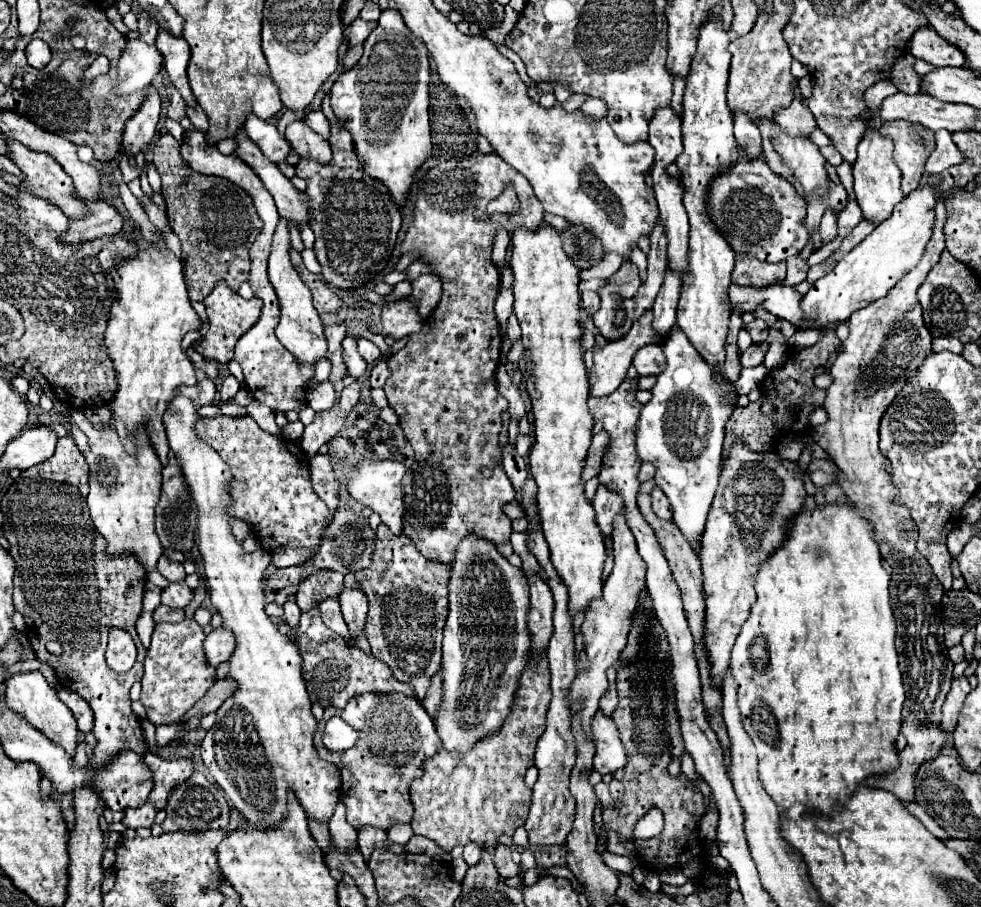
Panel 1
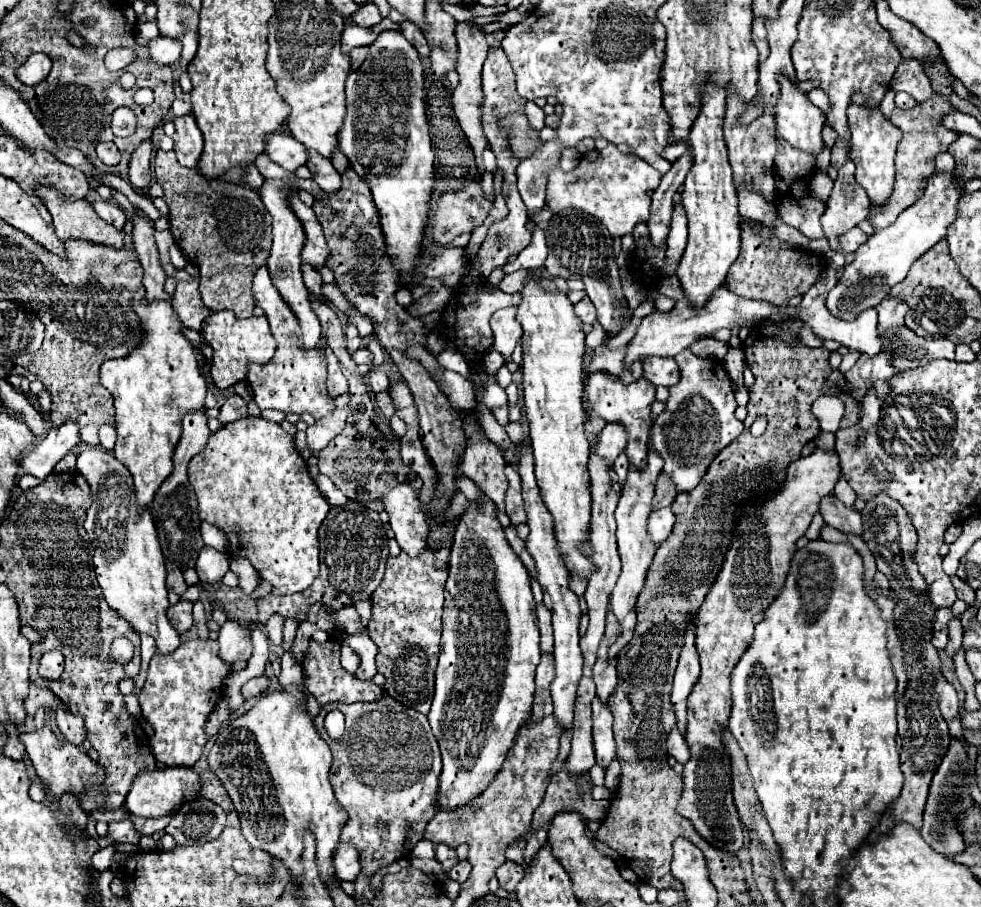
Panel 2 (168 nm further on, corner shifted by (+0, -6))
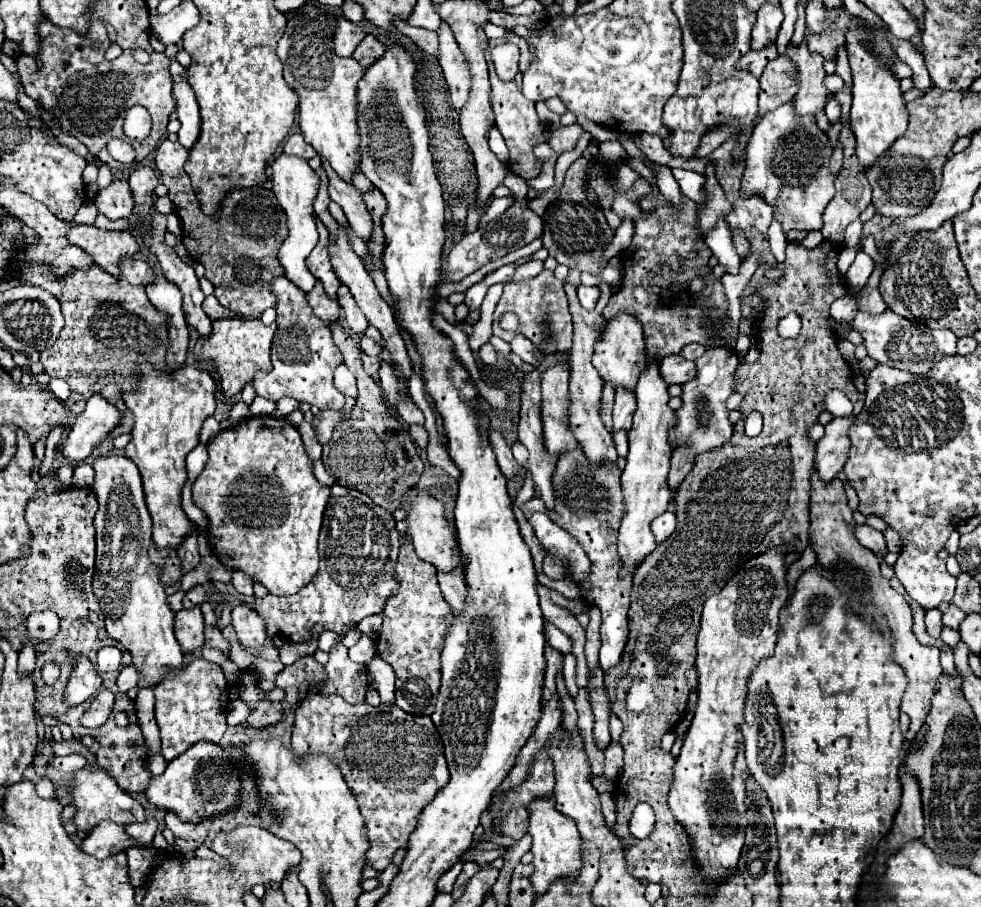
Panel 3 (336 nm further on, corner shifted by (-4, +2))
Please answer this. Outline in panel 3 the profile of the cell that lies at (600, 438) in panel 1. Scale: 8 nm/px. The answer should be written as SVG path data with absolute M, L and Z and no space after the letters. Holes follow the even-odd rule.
M617 388L615 392L615 406L613 406L613 430L629 430L631 428L631 418L635 414L635 394Z

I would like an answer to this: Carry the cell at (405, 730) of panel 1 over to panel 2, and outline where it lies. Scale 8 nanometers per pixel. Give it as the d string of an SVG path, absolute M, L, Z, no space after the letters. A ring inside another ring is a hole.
M387 694L373 702L325 704L315 718L315 726L331 748L333 766L329 780L337 802L349 816L341 830L341 840L353 842L361 854L363 872L375 874L381 864L407 856L423 838L423 830L435 814L441 774L437 740L429 730L425 714L403 706ZM331 710L341 710L345 714L347 728L339 742L331 740L323 726Z

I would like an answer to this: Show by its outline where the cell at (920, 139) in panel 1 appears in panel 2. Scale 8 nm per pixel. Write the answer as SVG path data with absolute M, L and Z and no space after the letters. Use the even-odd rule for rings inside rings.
M939 94L929 98L923 104L917 104L911 110L899 110L899 108L893 110L889 120L899 130L903 130L903 138L897 146L897 158L895 158L895 168L897 168L895 176L897 176L897 180L895 180L895 190L893 190L889 202L885 206L871 206L871 210L869 210L867 220L875 230L891 226L897 220L897 216L905 208L909 208L923 194L927 178L935 172L935 156L939 152L945 152L949 148L949 144L957 140L959 134L953 134L951 130L945 130L945 126L941 126L937 122L937 118L941 118L941 114L947 114L949 110L953 110L953 106L949 104L947 98L943 98Z

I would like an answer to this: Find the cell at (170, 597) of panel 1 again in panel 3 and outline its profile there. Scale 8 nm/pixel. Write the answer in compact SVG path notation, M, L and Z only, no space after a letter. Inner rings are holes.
M183 608L175 616L175 636L181 644L183 654L191 654L201 650L205 642L205 626L203 626L203 616L199 608Z

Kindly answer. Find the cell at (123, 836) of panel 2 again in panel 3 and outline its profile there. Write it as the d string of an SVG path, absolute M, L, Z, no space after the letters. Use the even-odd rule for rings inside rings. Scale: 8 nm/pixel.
M101 822L101 826L97 826L97 830L93 830L83 842L81 842L81 850L85 854L95 856L97 860L105 860L111 854L123 852L127 848L131 848L133 842L129 842L129 836L125 834L123 826L113 826L111 822Z

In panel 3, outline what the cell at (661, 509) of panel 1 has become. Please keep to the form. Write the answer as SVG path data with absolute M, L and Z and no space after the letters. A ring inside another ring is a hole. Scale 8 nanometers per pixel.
M669 510L663 512L659 518L655 518L651 524L651 532L653 532L657 544L667 540L673 534L673 530L675 530L675 514Z

